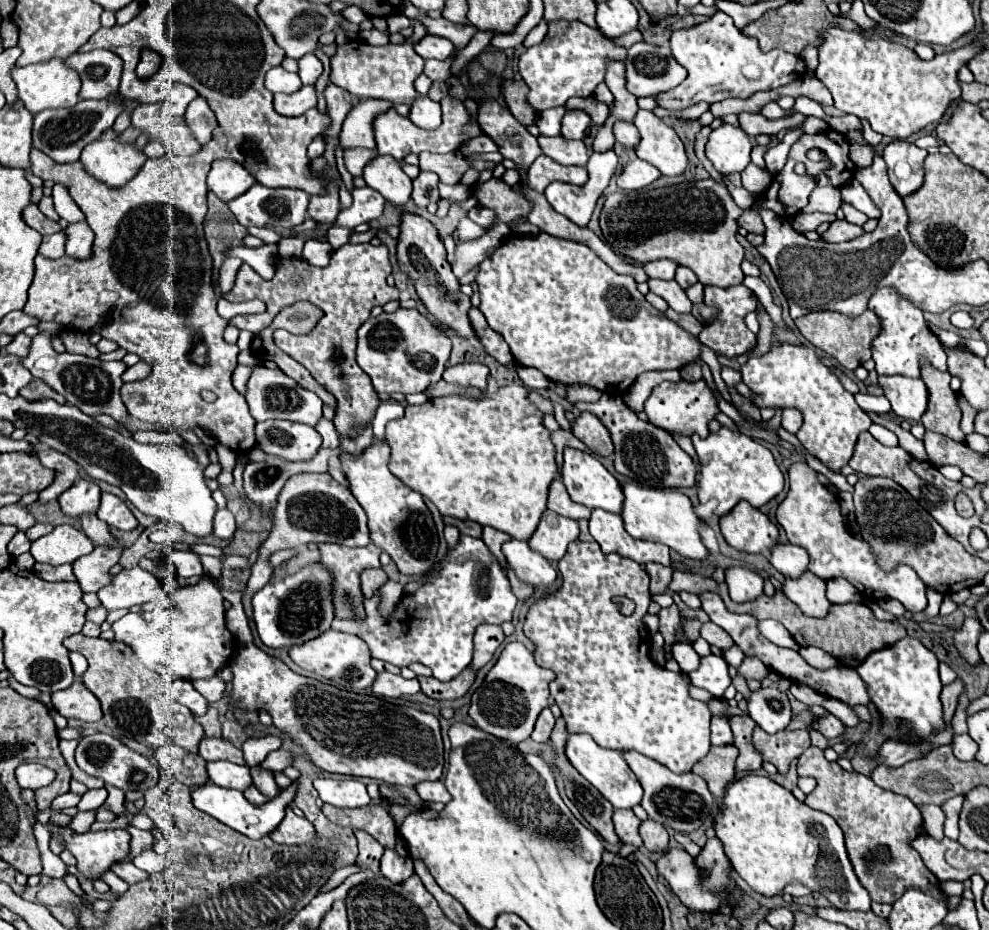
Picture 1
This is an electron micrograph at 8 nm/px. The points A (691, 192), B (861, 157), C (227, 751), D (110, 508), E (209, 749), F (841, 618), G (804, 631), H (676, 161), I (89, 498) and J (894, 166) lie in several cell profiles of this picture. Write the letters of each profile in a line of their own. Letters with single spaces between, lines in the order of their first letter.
A
B
C E
D
F G
H
I
J

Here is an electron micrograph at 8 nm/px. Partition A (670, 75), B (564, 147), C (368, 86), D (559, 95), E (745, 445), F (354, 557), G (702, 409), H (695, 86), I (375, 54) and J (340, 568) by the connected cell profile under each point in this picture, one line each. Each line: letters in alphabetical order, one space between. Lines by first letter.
A
B
C I
D
E
F J
G
H

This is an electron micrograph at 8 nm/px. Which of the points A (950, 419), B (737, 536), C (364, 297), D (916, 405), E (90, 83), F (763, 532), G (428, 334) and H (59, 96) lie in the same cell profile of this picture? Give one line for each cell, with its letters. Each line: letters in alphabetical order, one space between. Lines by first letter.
A
B F
C
D
E
G
H

